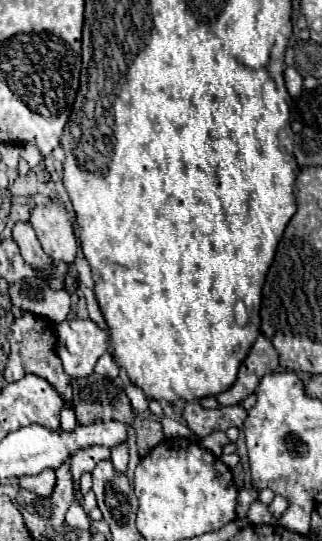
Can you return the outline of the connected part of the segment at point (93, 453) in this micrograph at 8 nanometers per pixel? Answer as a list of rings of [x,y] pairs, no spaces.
[[[94,445],[94,447],[82,449],[82,451],[78,451],[78,453],[72,457],[72,461],[70,461],[70,471],[72,471],[74,479],[78,481],[84,471],[92,471],[98,461],[108,459],[108,457],[110,457],[110,449],[108,449],[108,447],[98,447],[98,445]]]

